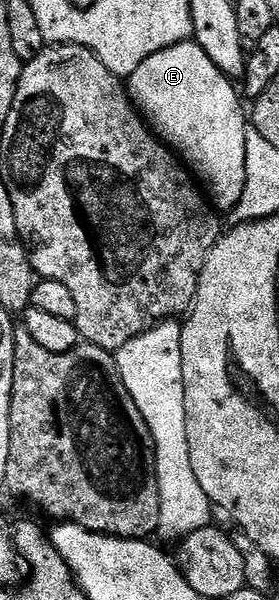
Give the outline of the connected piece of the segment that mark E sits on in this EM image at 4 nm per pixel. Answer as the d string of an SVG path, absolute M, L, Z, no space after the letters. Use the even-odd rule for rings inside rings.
M189 40L165 51L157 51L157 55L149 55L149 59L145 59L145 63L141 63L141 67L137 67L137 71L126 78L125 84L127 93L143 120L164 145L186 162L198 184L205 190L210 204L219 211L230 211L237 207L246 181L245 133L249 121L245 116L245 105L243 109L239 102L240 90L231 86L234 85L232 78L226 77L194 40Z

